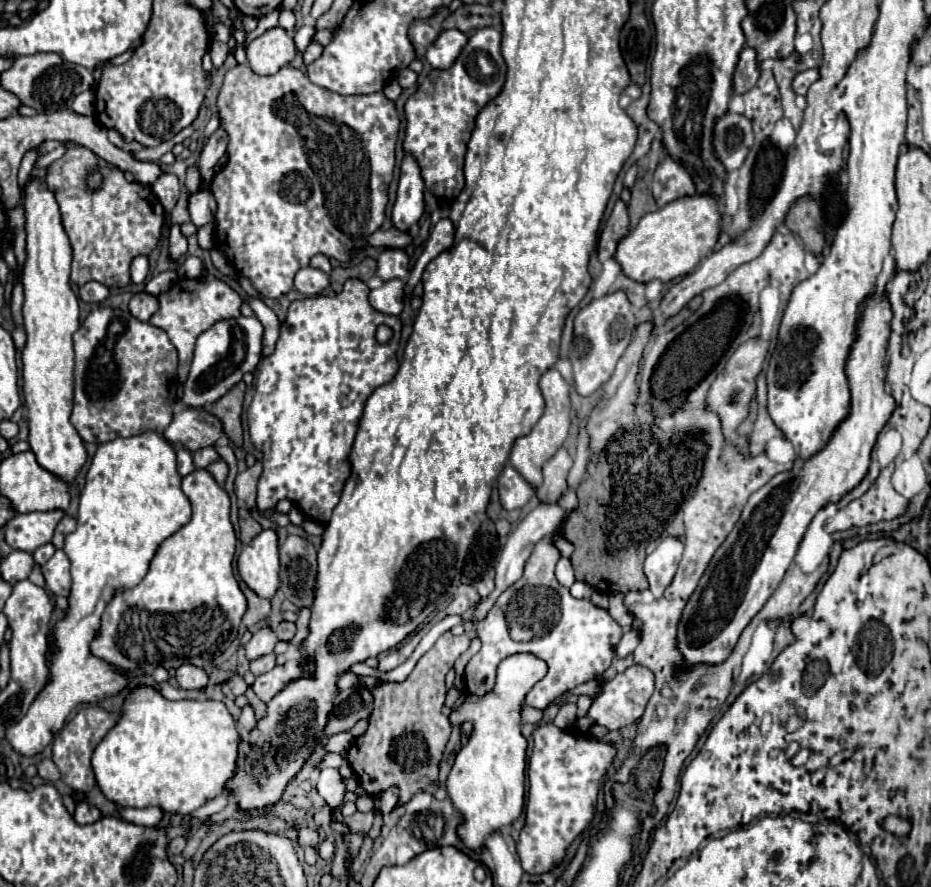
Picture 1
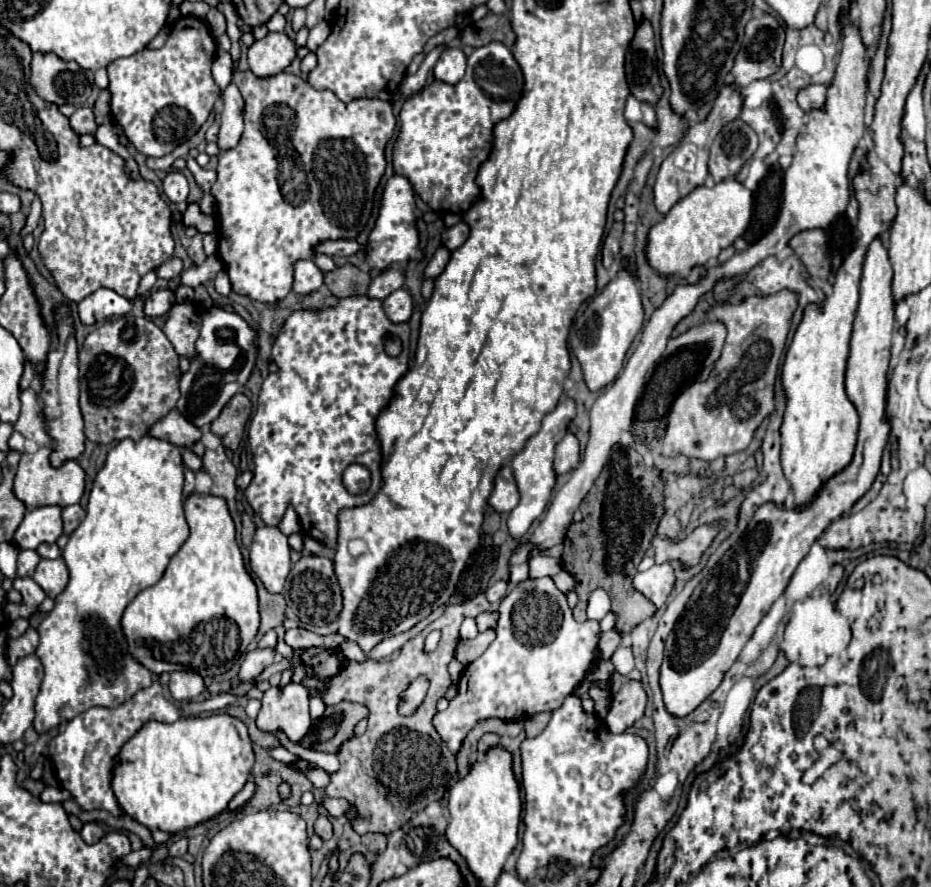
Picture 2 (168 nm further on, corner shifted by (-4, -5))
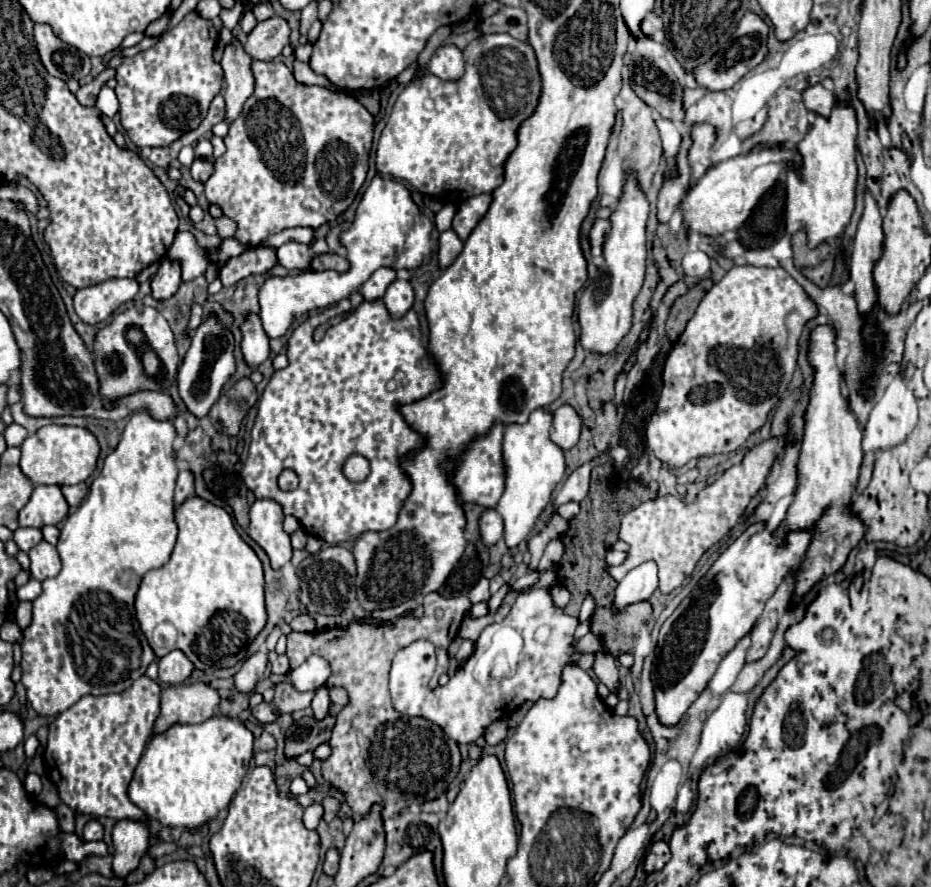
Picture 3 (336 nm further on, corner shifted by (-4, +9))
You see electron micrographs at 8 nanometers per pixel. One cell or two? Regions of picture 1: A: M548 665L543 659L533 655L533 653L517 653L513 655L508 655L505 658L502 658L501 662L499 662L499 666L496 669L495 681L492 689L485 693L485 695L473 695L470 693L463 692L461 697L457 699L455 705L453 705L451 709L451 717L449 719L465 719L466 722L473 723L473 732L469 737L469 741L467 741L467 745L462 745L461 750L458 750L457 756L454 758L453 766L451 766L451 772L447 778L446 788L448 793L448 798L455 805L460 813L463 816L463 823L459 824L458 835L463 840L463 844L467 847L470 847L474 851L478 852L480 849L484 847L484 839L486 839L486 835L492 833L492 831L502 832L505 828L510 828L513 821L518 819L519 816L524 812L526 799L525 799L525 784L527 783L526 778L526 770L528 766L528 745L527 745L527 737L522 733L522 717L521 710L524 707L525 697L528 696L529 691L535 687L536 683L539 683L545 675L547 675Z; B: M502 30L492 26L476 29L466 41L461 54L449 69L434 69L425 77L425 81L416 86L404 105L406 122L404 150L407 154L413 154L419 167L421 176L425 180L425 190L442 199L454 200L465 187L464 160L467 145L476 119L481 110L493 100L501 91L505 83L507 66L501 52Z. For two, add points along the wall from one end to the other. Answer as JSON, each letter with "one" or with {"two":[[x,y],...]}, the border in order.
{"A":"one","B":"one"}

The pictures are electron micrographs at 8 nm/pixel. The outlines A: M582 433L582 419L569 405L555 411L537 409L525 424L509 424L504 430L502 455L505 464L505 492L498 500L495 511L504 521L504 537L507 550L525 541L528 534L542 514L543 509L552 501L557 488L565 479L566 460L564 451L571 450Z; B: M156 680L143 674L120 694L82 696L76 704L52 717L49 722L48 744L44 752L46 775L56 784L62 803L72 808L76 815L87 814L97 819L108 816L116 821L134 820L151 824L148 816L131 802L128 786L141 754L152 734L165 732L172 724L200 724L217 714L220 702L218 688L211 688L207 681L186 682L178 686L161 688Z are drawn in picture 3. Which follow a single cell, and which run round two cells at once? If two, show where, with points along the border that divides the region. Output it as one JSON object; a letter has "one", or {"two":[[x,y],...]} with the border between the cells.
{"A":{"two":[[553,412],[549,437],[563,451]]},"B":{"two":[[162,689],[160,694],[160,710],[154,721],[152,733]]}}

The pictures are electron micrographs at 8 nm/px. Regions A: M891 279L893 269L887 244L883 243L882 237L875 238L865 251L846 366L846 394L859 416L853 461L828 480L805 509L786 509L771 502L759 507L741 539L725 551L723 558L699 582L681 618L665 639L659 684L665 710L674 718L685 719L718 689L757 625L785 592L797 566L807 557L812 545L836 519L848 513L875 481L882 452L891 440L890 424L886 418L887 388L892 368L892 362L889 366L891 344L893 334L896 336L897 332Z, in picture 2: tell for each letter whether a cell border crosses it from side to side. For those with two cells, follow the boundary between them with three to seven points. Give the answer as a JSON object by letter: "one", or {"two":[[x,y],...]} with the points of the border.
{"A":"one"}

